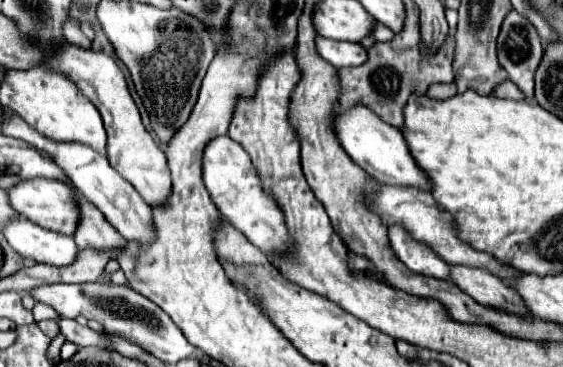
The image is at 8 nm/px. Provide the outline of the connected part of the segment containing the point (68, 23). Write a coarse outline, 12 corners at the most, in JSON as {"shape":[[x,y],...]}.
{"shape":[[65,19],[63,35],[69,43],[91,47],[91,41],[83,35],[79,21]]}

